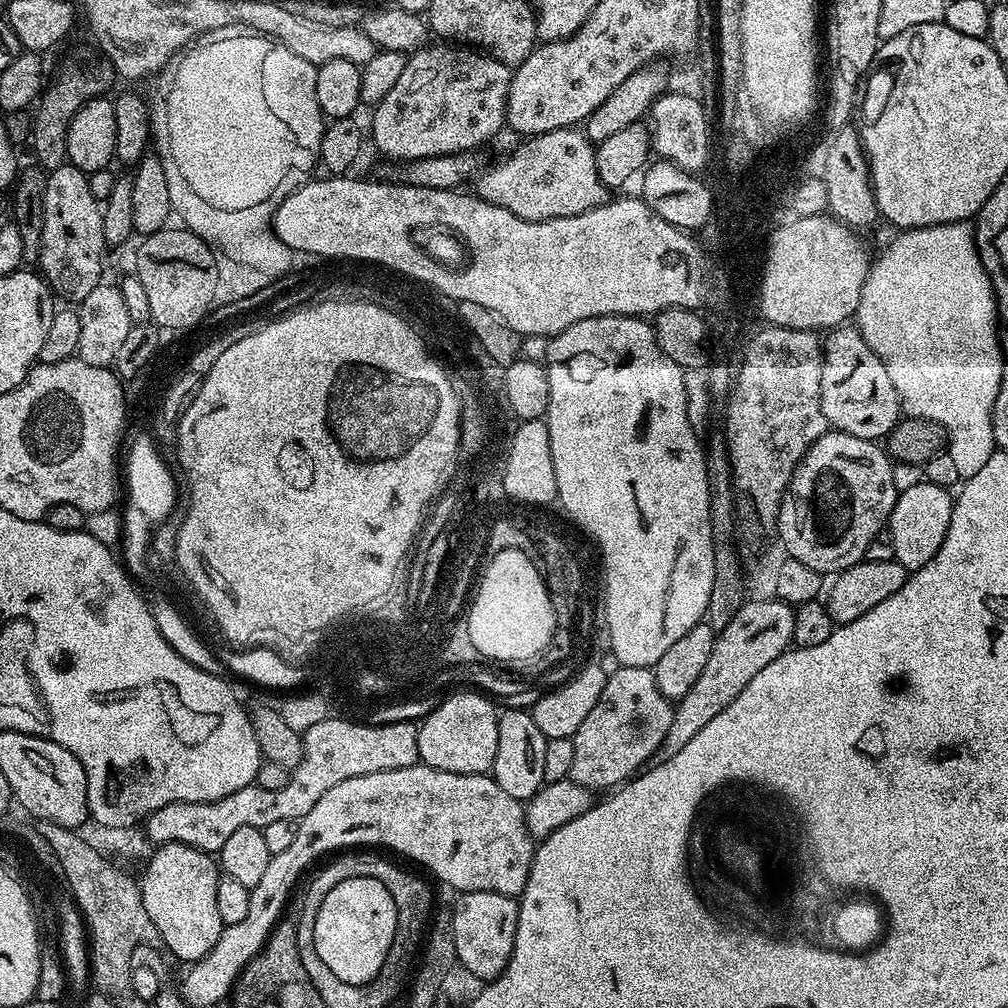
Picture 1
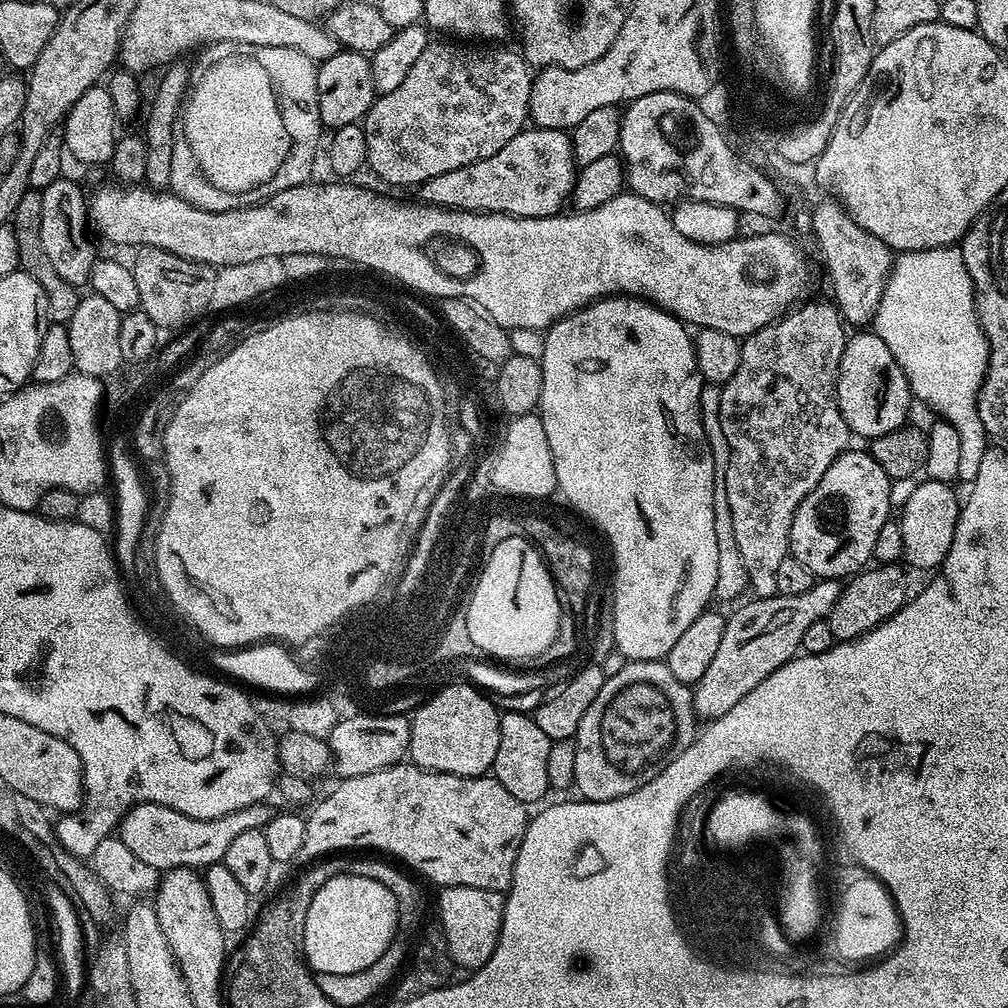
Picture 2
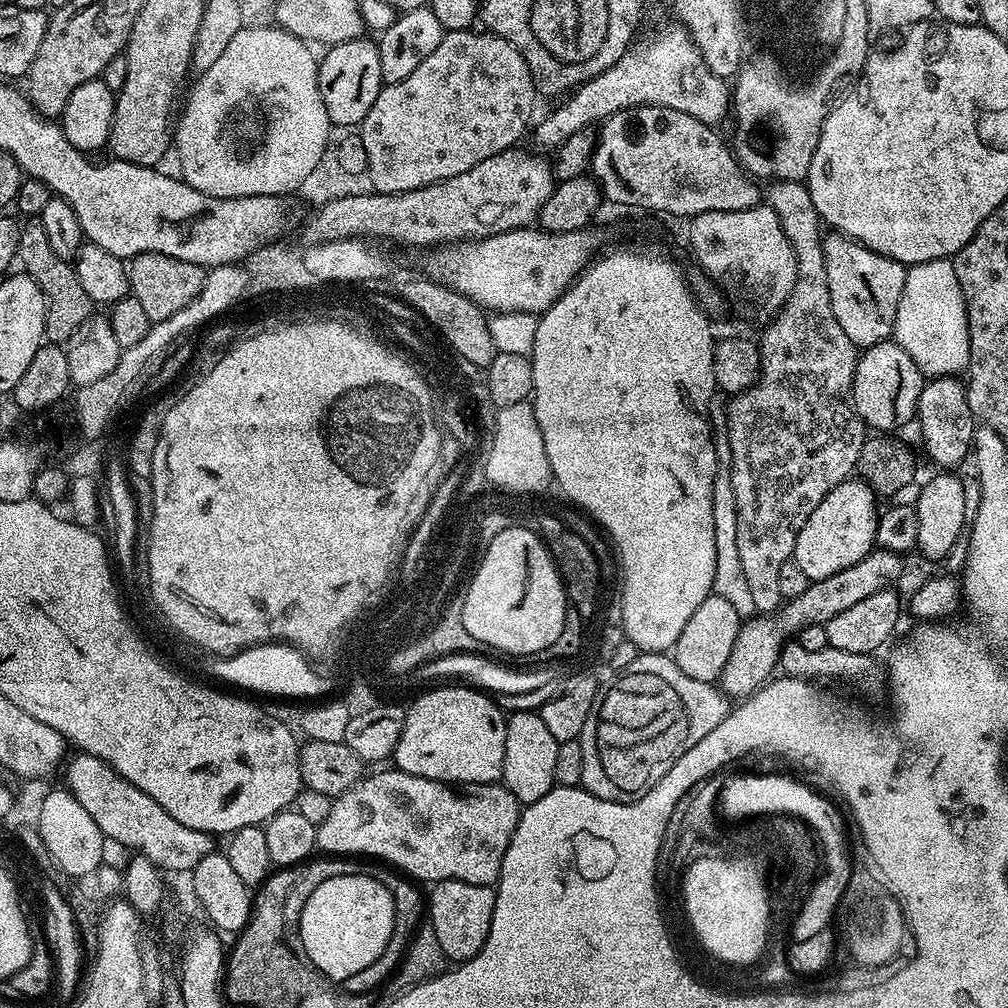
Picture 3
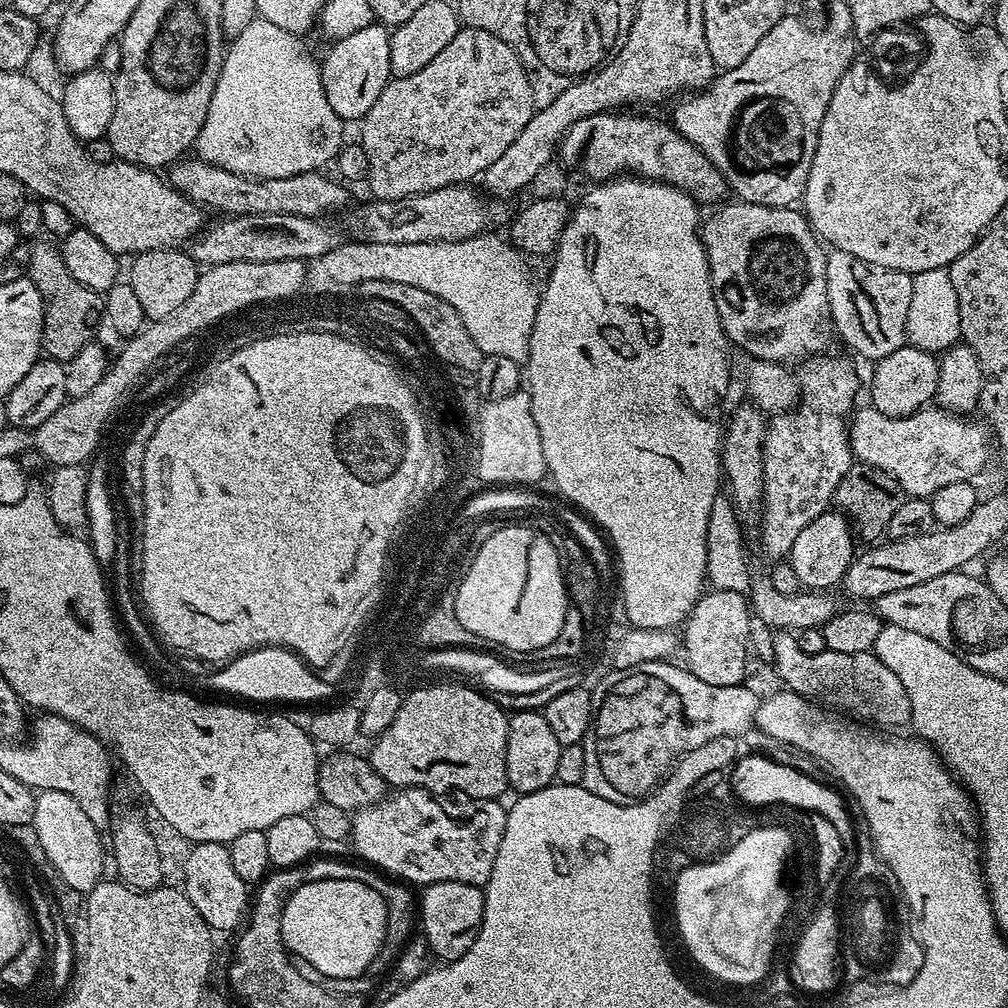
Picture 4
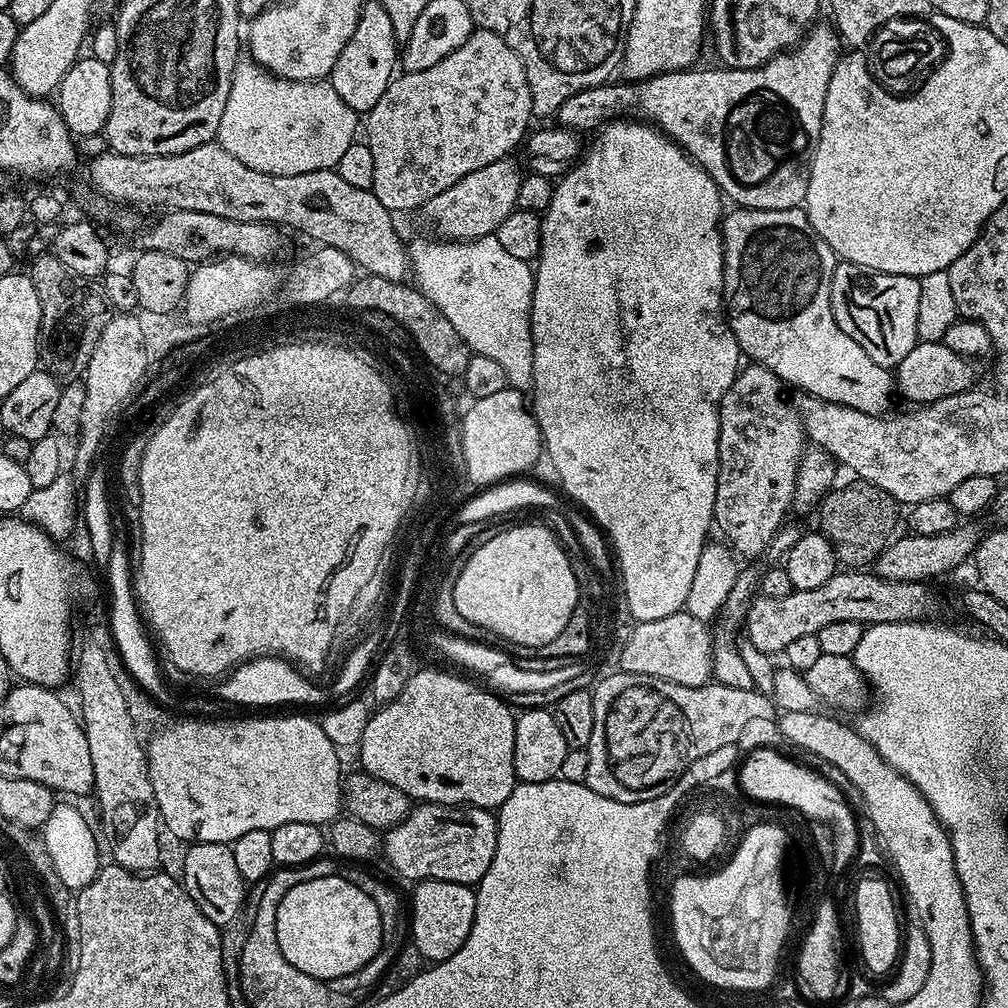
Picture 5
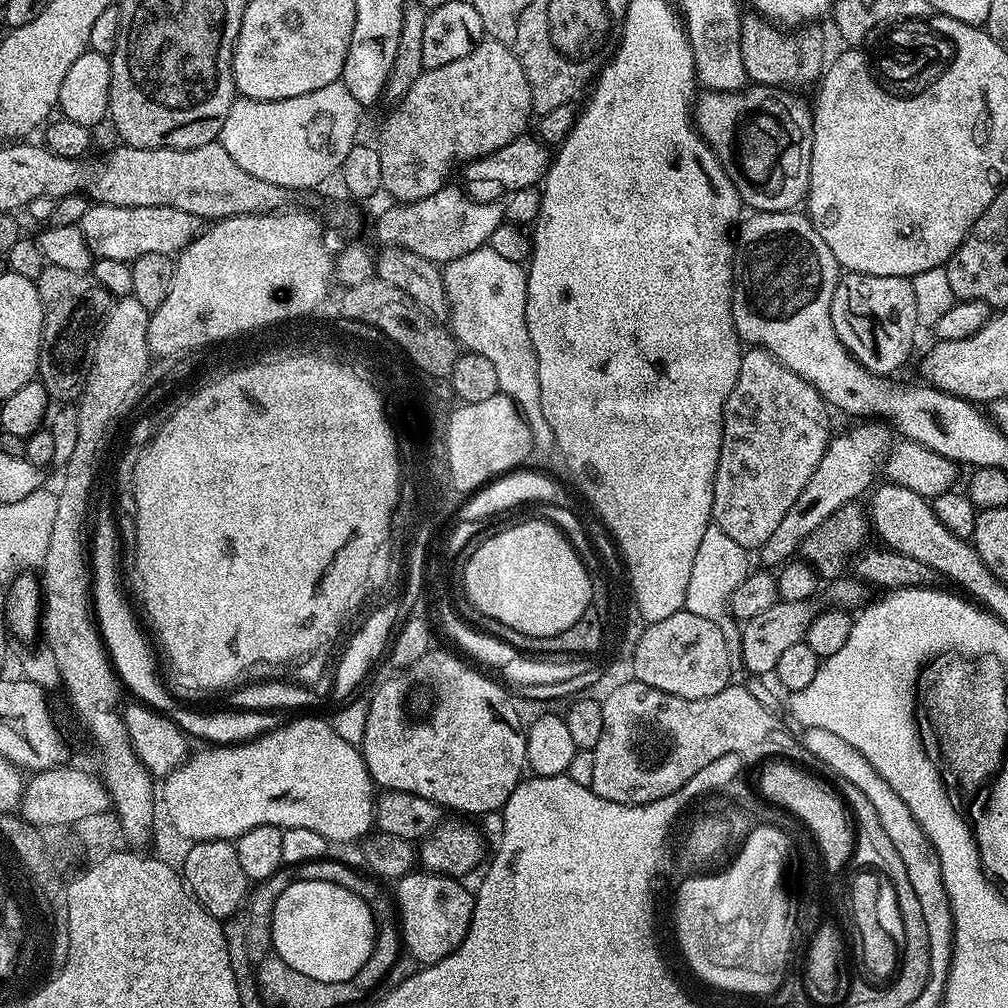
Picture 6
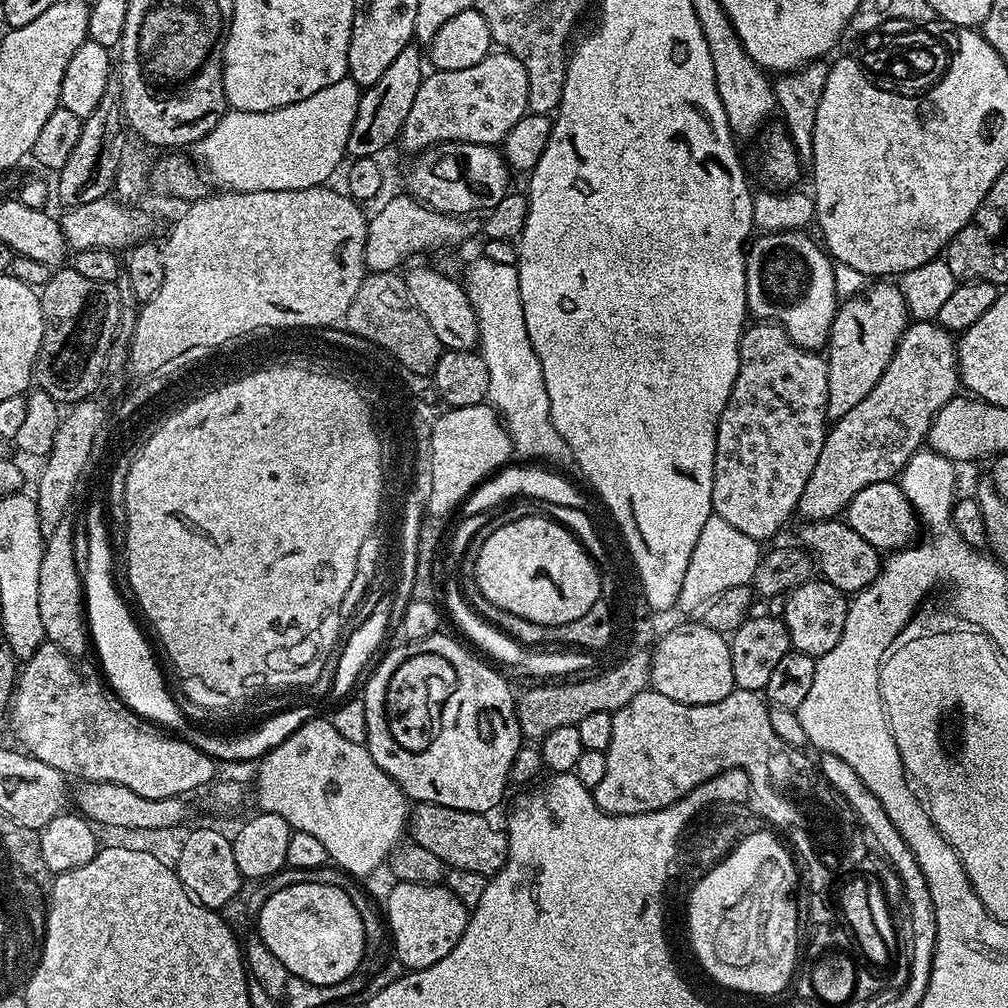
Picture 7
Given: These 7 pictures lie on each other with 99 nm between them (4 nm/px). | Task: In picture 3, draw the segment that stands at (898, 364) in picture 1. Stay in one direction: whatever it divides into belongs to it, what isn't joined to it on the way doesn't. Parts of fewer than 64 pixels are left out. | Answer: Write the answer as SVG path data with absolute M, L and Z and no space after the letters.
M951 259L914 264L908 268L892 330L896 343L910 354L925 377L956 376L967 369L970 358L968 315Z

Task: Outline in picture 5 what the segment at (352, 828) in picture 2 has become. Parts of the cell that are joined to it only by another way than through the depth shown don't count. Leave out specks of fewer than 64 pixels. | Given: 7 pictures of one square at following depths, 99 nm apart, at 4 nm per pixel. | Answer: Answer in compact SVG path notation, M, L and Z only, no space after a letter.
M417 803L398 827L387 829L382 836L383 855L388 855L388 860L398 875L405 876L406 879L412 880L411 882L441 880L475 886L480 883L486 870L490 870L490 862L494 862L495 849L496 816L489 809L471 806Z

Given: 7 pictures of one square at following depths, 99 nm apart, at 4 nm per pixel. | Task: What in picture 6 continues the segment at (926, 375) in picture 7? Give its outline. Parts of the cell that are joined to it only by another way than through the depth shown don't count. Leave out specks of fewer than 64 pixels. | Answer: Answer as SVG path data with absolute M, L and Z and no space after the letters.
M862 420L842 434L829 441L821 462L815 467L802 494L786 510L782 522L772 526L766 542L758 549L758 556L765 569L772 570L783 566L800 551L800 543L814 532L834 511L846 504L857 501L858 497L872 482L876 472L892 445L891 429L880 420Z

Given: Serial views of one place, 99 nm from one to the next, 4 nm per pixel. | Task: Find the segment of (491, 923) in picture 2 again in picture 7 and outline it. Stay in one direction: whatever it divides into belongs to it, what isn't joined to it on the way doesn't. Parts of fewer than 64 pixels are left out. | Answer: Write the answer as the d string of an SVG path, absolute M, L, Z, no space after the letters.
M393 883L388 892L388 914L386 928L390 933L390 944L396 947L394 956L404 964L405 969L429 968L434 962L442 962L468 925L469 905L464 905L450 889L439 884Z

